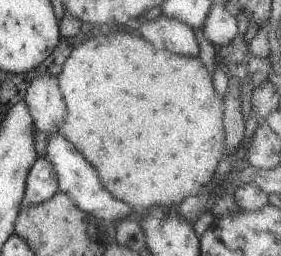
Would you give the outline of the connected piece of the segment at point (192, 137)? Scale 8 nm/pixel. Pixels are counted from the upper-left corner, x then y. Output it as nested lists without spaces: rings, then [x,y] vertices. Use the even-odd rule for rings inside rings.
[[[115,28],[108,34],[89,36],[85,42],[78,42],[64,62],[57,80],[67,110],[66,120],[59,128],[59,133],[68,142],[71,142],[97,170],[105,189],[113,194],[114,198],[129,204],[134,212],[157,206],[177,207],[185,198],[197,195],[213,179],[219,162],[227,152],[223,125],[224,102],[212,85],[212,73],[206,69],[199,56],[193,57],[164,49],[160,50],[141,36],[134,36],[134,34]]]

